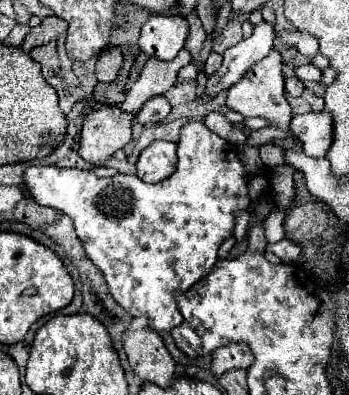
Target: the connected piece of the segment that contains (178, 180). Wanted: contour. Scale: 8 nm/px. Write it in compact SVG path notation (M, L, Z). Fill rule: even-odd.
M189 121L187 125L183 125L181 129L181 139L177 143L177 155L179 155L179 163L177 163L177 169L171 177L167 177L165 181L159 181L155 185L149 185L149 183L143 183L137 175L121 175L117 173L115 177L107 177L107 179L99 179L93 171L89 169L59 169L59 167L39 167L39 165L31 165L25 169L23 173L23 185L27 189L27 193L39 203L39 205L45 205L45 207L53 207L57 211L63 211L65 215L69 215L73 219L73 225L75 225L75 231L77 231L77 237L81 239L89 259L103 271L105 275L105 281L109 285L109 291L113 295L113 299L127 311L131 313L133 317L145 317L147 319L147 325L155 331L171 331L173 327L181 325L183 317L177 309L177 301L175 301L175 293L185 293L191 289L191 285L195 285L199 279L207 277L207 273L211 273L215 261L217 261L217 249L221 247L221 243L225 239L229 239L233 235L233 229L235 229L235 219L237 219L237 213L241 211L247 211L251 207L253 201L261 199L270 188L269 181L266 180L268 171L261 171L257 173L247 173L239 155L237 155L237 147L231 145L229 141L225 141L223 137L219 137L217 133L213 133L211 129L205 127L203 121Z

